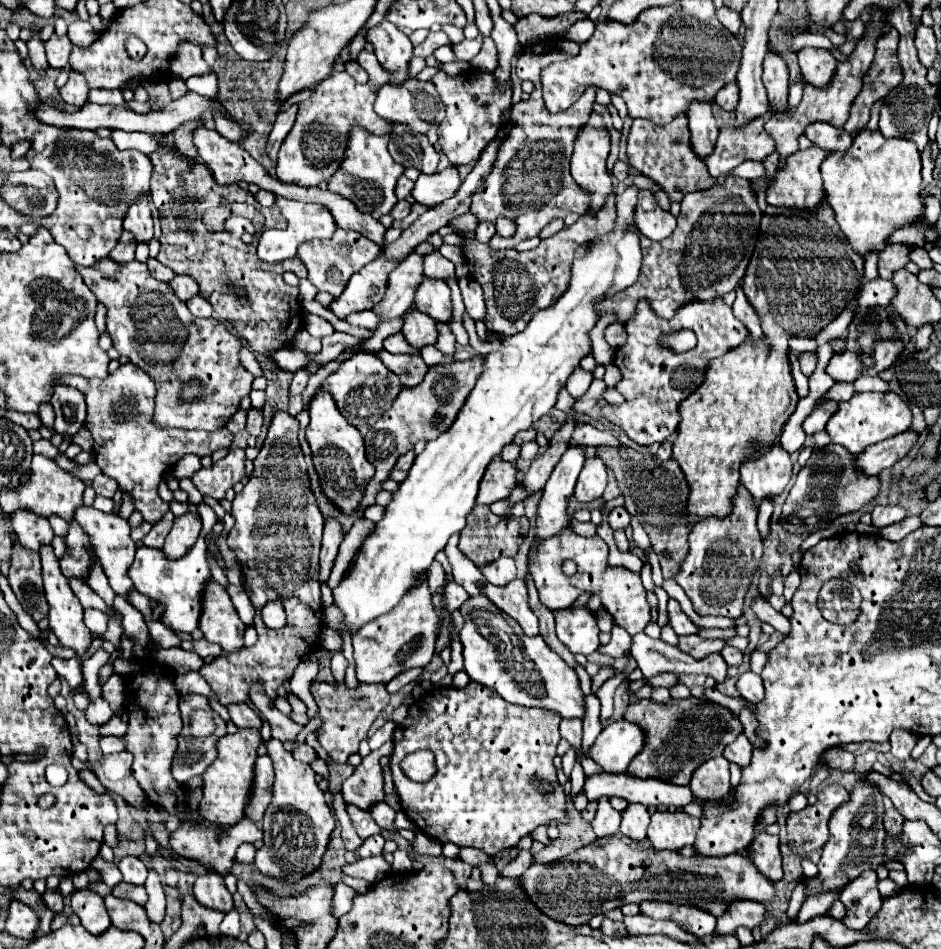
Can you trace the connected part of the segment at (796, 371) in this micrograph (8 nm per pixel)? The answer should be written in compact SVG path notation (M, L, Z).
M789 353L789 361L791 365L792 376L795 381L795 388L799 398L805 397L809 392L808 378L801 372L798 358L792 353Z

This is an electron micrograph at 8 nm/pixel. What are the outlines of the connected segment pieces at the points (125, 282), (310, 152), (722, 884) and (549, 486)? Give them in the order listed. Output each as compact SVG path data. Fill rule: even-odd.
M105 258L101 264L77 268L77 272L85 284L93 288L97 300L107 306L107 332L117 352L125 354L153 378L157 386L155 424L161 428L195 428L209 432L223 428L239 410L241 398L251 392L253 376L239 362L241 338L213 318L195 318L189 308L173 296L169 284L161 284L149 276L143 262L113 264L113 260ZM189 380L201 382L205 394L183 404L181 386Z
M365 49L358 56L358 63L370 75L366 84L357 84L347 72L333 72L313 90L307 100L299 104L297 120L279 148L279 158L275 166L279 180L297 186L319 186L341 168L353 128L363 128L369 134L377 136L393 134L393 124L381 120L373 112L376 91L389 81L391 74L382 69L373 52Z
M617 832L612 836L597 838L595 842L551 862L531 864L519 878L527 898L549 918L567 926L587 924L595 914L605 912L607 904L619 908L629 902L675 902L705 908L713 916L725 912L729 898L747 898L769 902L775 896L775 886L765 880L753 862L743 854L729 856L691 856L685 858L677 852L655 850L649 840L633 844L627 836ZM703 878L703 886L701 886Z
M569 448L559 464L555 466L551 478L543 488L543 496L537 510L537 524L535 524L535 542L547 540L557 536L563 528L573 526L573 518L567 514L569 498L573 496L573 488L577 476L583 468L585 456L581 448Z

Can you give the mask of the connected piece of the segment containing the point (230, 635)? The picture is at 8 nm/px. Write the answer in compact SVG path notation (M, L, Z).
M215 580L209 582L209 592L205 594L205 608L201 612L199 628L209 642L219 644L227 654L245 648L243 634L247 626L237 616L227 590Z

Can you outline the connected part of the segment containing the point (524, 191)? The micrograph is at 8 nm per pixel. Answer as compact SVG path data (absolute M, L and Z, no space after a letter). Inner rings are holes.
M551 38L535 46L527 46L517 60L517 76L521 80L531 80L535 84L535 90L529 94L527 100L521 100L513 106L511 118L517 120L517 124L505 138L491 174L485 178L485 184L479 188L479 192L473 194L471 204L471 212L477 216L479 222L487 220L495 224L499 216L505 216L517 224L515 236L493 236L493 240L489 242L491 248L513 248L521 240L537 236L543 226L547 226L555 218L565 218L569 212L583 214L589 204L585 192L581 192L581 188L577 188L577 184L571 180L569 162L577 134L589 122L597 88L589 86L577 104L557 114L551 114L541 98L541 70L547 64L565 60L569 56L575 56L577 52L579 44L565 38Z

